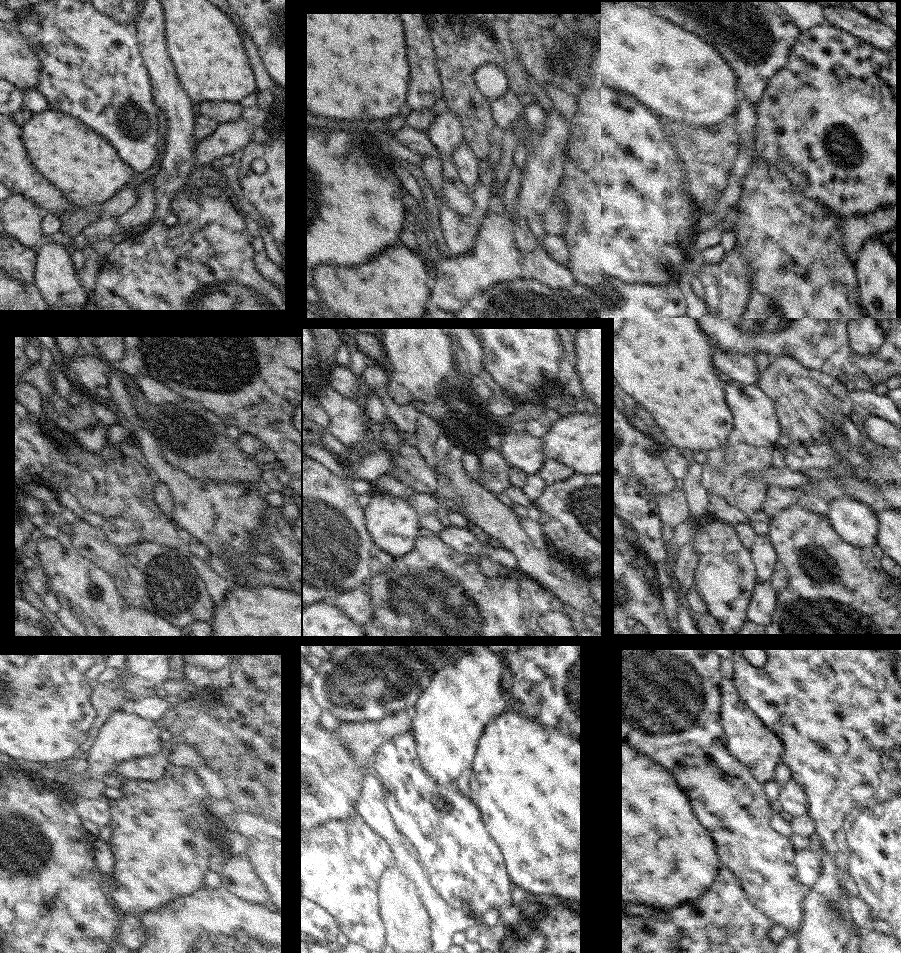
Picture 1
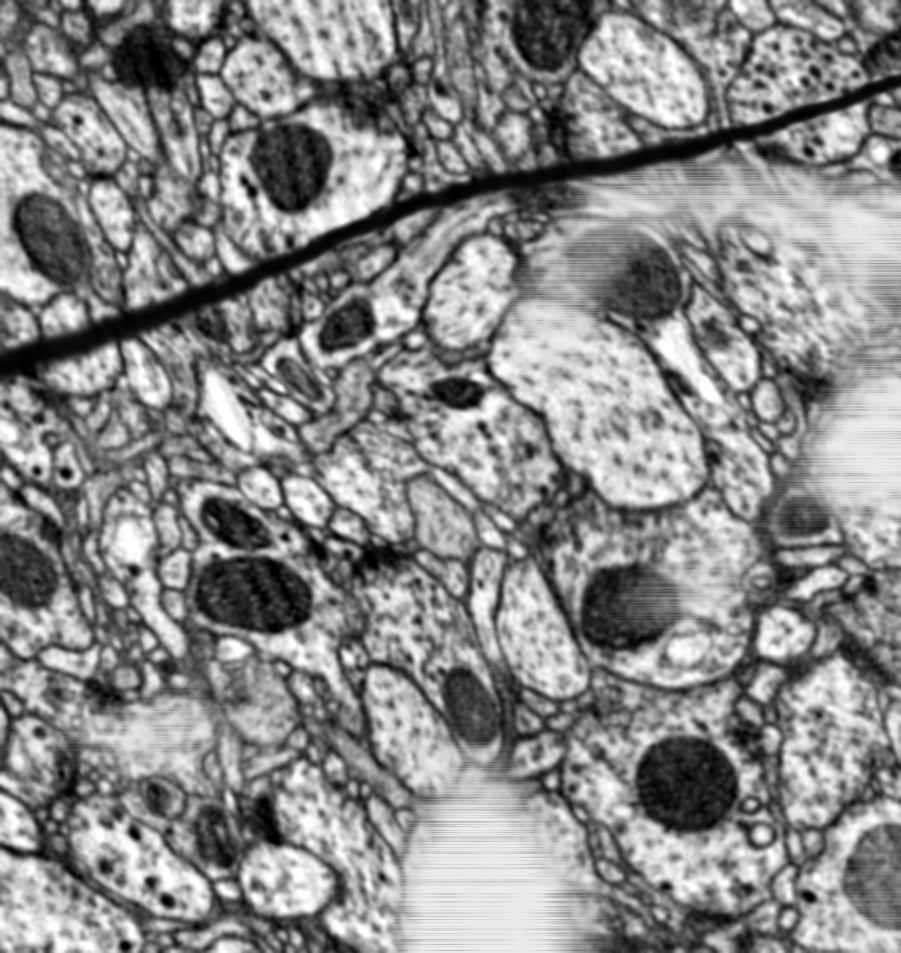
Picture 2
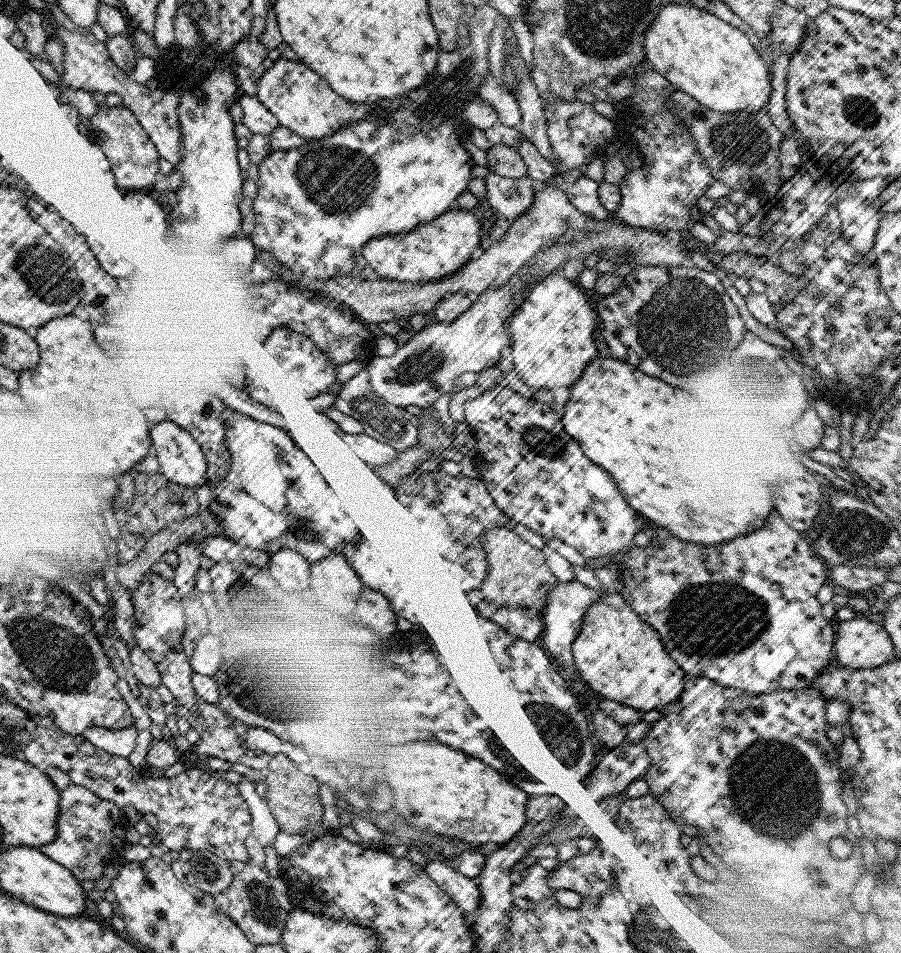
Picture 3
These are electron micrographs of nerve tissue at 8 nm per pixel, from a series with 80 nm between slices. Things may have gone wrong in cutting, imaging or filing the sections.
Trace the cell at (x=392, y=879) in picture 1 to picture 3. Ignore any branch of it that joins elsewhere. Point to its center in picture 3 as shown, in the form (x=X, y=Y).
(x=518, y=574)

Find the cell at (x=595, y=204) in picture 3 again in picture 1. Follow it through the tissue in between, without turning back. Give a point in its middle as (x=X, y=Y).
(x=540, y=266)

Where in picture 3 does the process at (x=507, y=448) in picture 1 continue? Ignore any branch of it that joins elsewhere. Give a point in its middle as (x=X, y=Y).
(x=257, y=117)

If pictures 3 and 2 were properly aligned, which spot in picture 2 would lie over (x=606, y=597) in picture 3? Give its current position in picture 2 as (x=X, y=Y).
(x=526, y=569)

